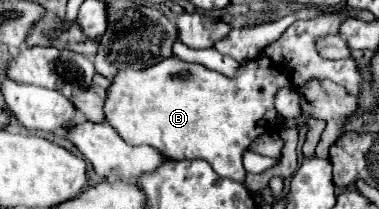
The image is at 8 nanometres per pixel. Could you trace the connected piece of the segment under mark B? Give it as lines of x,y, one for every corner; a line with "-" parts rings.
318,18
312,22
296,22
292,24
276,42
272,42
268,46
268,52
272,52
272,48
276,48
278,58
272,58
268,54
260,54
256,60
246,62
242,66
242,72
238,76
236,82
232,82
230,78
208,70
200,64
188,64
180,58
166,58
164,62
144,68
144,70
124,70
118,72
108,86
108,100
104,100
104,114
106,114
106,122
122,136
124,142
128,144
146,144
156,148
160,154
164,154
164,158
172,158
172,160
192,160
192,158
202,158
206,160
216,174
220,176
228,176
236,182
242,182
246,176
246,170
242,168
242,150
248,150
248,144
252,144
252,140
262,134
264,126
268,124
268,112
274,112
274,102
272,96
278,88
286,86
286,88
294,88
294,82
298,82
298,86
302,86
302,82
306,82
308,78
330,78
332,82
338,82
340,86
344,86
350,94
358,94
358,86
362,82
356,62
354,60
324,60
318,56
316,48
314,48
314,40
318,36
324,34
336,34
338,26
344,22
346,18

